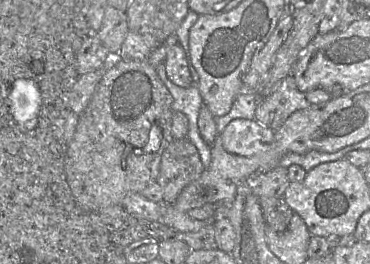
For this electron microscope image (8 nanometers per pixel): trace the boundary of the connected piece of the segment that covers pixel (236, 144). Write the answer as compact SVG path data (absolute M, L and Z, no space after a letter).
M235 119L221 133L224 149L240 156L253 156L270 149L275 131L256 119Z

